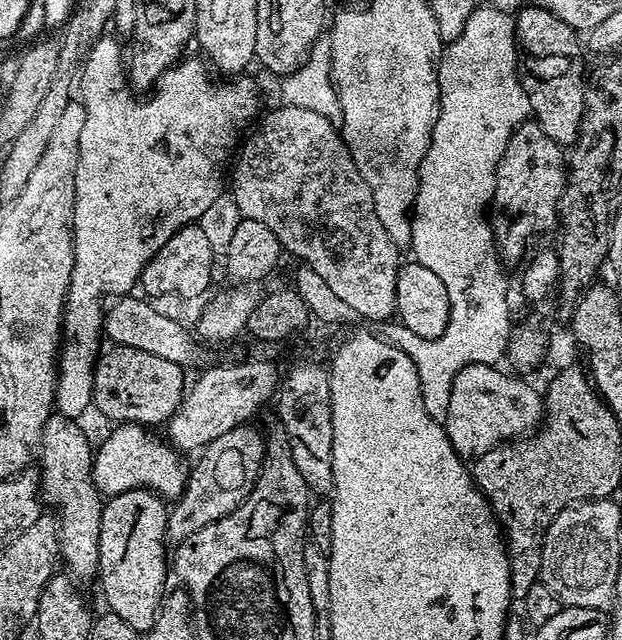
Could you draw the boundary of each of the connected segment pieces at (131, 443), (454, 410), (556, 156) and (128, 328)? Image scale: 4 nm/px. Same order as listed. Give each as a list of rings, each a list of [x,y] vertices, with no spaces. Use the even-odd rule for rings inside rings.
[[[125,424],[113,427],[112,434],[105,440],[104,445],[99,445],[92,462],[92,481],[96,483],[96,491],[105,497],[111,498],[135,488],[148,488],[165,498],[179,498],[184,493],[185,485],[190,475],[189,469],[184,469],[180,461],[181,453],[171,443],[163,442],[155,436],[155,431],[149,430],[143,424]]]
[[[471,364],[456,375],[446,409],[446,431],[452,445],[464,458],[486,454],[509,440],[527,436],[541,427],[546,400],[524,380],[499,372],[496,364]]]
[[[529,118],[516,127],[496,171],[496,189],[491,203],[496,247],[505,261],[523,261],[528,243],[535,236],[557,227],[560,199],[568,181],[568,166],[565,149],[546,134],[535,119]]]
[[[136,294],[119,297],[113,304],[113,307],[111,305],[107,309],[104,320],[104,332],[107,339],[109,336],[112,340],[111,343],[119,347],[145,350],[188,370],[211,363],[212,359],[202,348],[204,346],[196,334],[178,319],[156,310],[148,301],[136,297]]]

